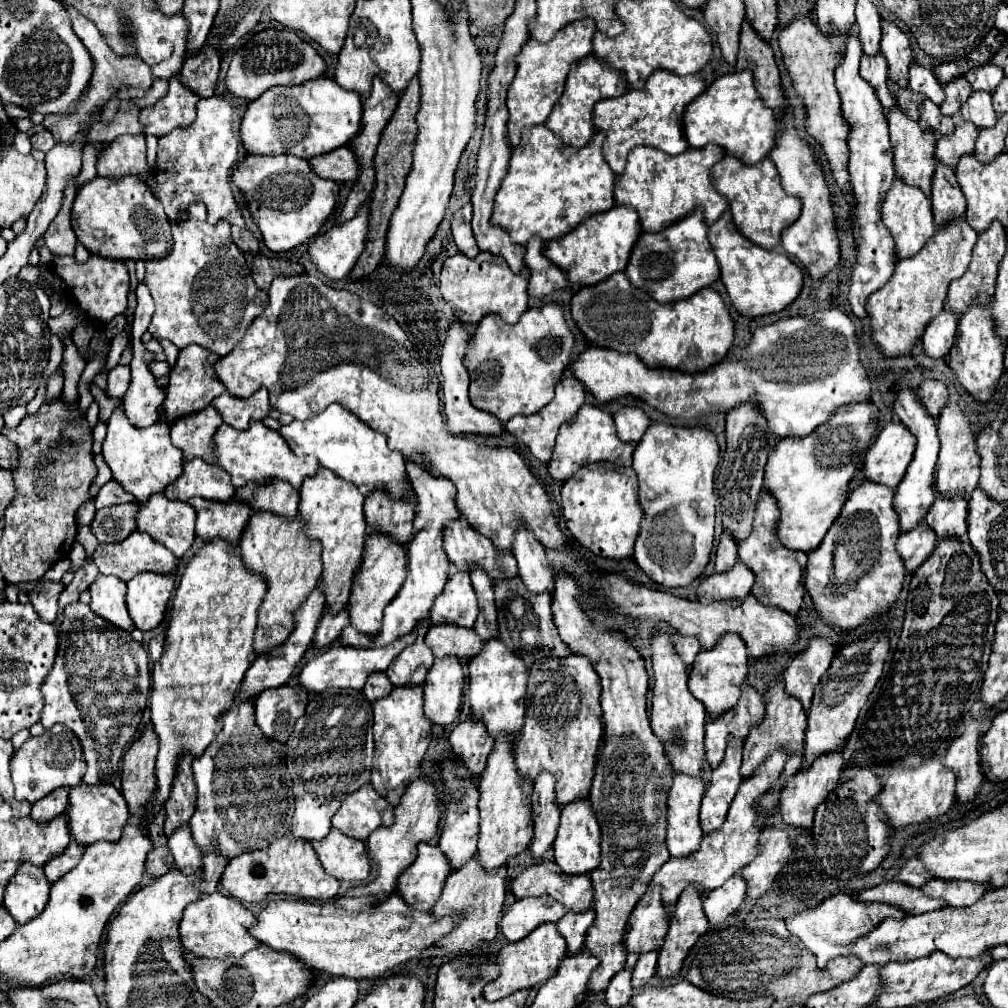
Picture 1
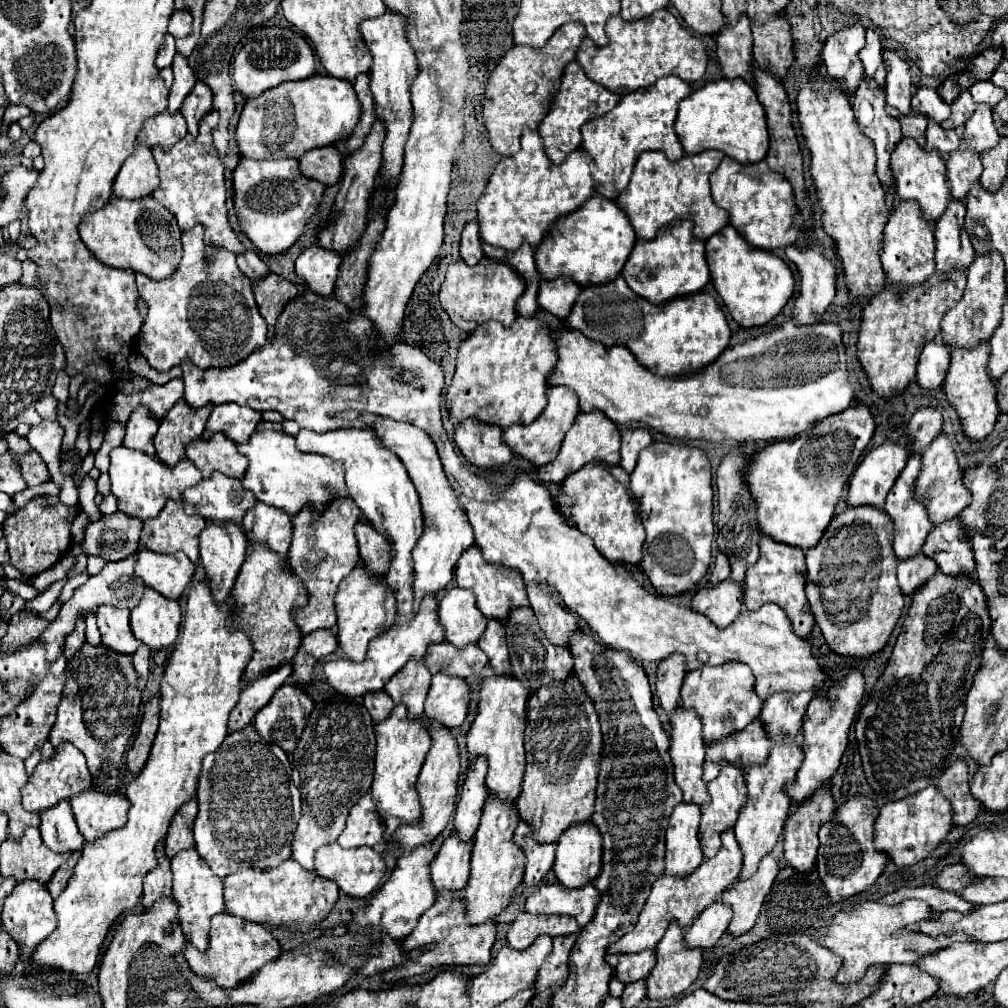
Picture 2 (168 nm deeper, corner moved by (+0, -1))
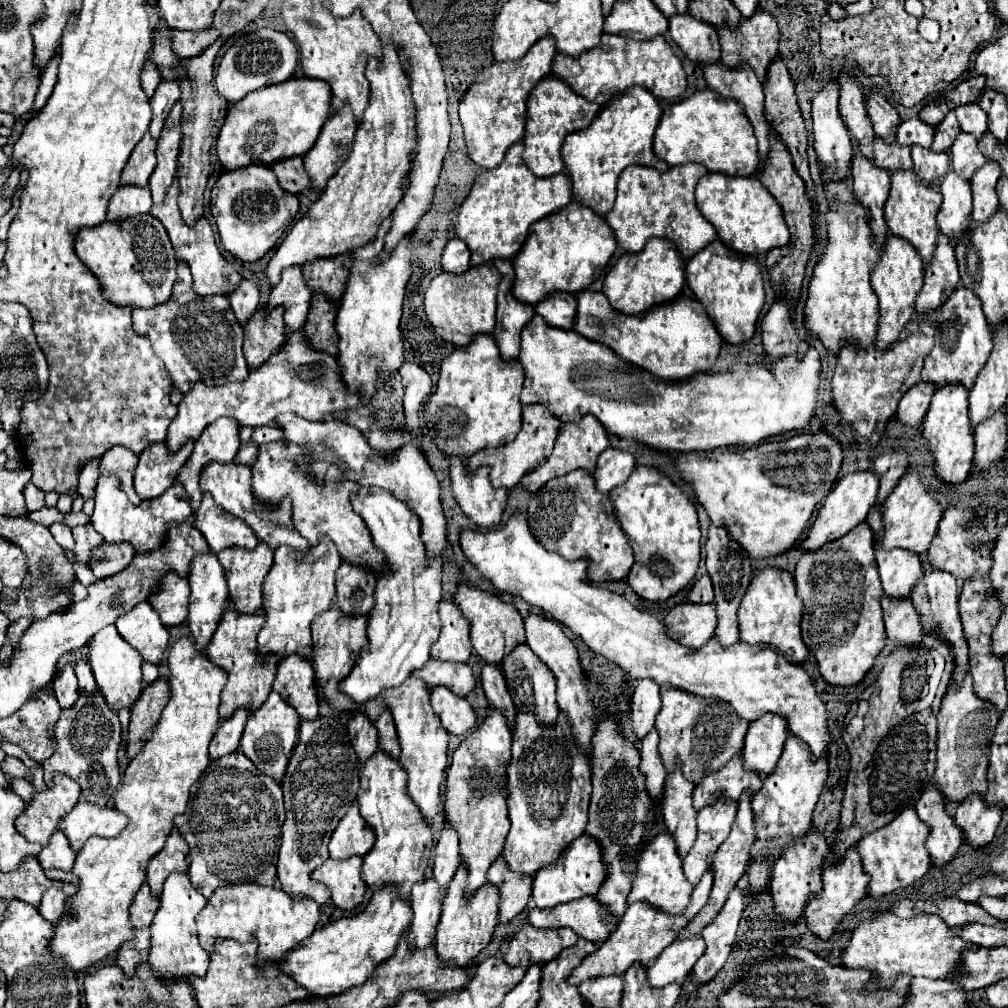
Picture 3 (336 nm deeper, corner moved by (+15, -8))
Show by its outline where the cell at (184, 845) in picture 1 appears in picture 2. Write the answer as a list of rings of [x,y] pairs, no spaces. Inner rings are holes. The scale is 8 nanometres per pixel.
[[[183,849],[171,859],[171,871],[173,871],[173,897],[179,905],[179,921],[181,929],[191,941],[197,945],[197,949],[207,949],[207,929],[209,919],[215,913],[221,913],[225,909],[223,903],[223,881],[211,873],[209,865],[199,857],[197,849]]]

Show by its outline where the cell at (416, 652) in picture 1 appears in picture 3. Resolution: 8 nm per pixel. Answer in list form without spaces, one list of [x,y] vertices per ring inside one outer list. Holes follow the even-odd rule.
[[[372,698],[364,704],[366,716],[378,730],[378,744],[386,752],[376,752],[366,764],[364,772],[360,776],[360,790],[358,790],[358,806],[364,816],[364,820],[374,828],[376,844],[374,848],[364,856],[362,864],[362,878],[368,888],[380,890],[388,884],[394,884],[404,900],[410,898],[410,890],[416,882],[424,882],[426,878],[426,866],[420,866],[424,850],[426,854],[432,850],[432,830],[428,822],[424,820],[420,808],[414,804],[414,800],[406,792],[406,772],[398,764],[400,756],[400,744],[396,736],[396,726],[392,720],[390,710],[384,706],[380,698]]]

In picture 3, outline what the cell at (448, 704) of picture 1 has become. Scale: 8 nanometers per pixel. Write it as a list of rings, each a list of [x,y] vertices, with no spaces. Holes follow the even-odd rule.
[[[444,686],[432,688],[430,694],[430,704],[440,718],[442,726],[450,734],[464,734],[466,730],[472,730],[476,724],[476,714],[472,706],[466,702],[466,698],[456,696]]]

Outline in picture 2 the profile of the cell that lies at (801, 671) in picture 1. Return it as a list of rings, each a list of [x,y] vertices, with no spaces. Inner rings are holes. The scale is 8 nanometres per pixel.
[[[815,689],[801,693],[781,691],[767,697],[761,709],[761,721],[765,725],[767,735],[771,739],[779,737],[779,733],[787,733],[789,737],[795,737],[803,725],[803,715],[813,695]]]

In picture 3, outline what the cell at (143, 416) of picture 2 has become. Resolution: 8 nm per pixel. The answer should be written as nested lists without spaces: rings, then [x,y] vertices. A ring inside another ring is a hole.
[[[110,448],[100,458],[100,476],[110,476],[110,474],[118,476],[120,488],[128,494],[128,498],[130,498],[130,502],[134,506],[140,502],[138,494],[134,492],[134,484],[132,484],[136,460],[138,460],[138,456],[132,454],[132,452],[128,452],[126,448]]]

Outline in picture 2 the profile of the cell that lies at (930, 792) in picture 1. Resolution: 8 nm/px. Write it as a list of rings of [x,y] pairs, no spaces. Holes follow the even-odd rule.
[[[929,785],[913,795],[903,799],[887,801],[879,809],[879,817],[875,821],[875,849],[883,849],[897,867],[913,865],[925,859],[931,849],[945,839],[953,821],[951,821],[951,805],[941,795],[935,785]]]

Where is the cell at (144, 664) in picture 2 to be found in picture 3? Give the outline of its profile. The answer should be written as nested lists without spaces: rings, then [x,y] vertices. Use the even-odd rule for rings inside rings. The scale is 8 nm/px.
[[[122,708],[122,710],[118,712],[119,721],[122,727],[122,746],[123,747],[126,747],[128,742],[128,726],[130,721],[130,713],[131,713],[130,709],[127,709],[127,708]]]

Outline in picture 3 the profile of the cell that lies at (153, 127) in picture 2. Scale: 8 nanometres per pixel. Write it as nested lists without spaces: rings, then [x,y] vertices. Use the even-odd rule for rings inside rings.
[[[148,134],[136,144],[132,150],[128,164],[122,170],[120,184],[122,186],[148,186],[148,178],[154,172],[156,166],[156,140],[152,140]]]

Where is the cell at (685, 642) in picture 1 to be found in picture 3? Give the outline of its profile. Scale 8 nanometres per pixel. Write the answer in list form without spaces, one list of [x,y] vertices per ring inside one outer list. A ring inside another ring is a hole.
[[[640,680],[632,696],[632,730],[636,734],[636,748],[642,738],[654,728],[656,712],[660,712],[660,688],[652,680]]]

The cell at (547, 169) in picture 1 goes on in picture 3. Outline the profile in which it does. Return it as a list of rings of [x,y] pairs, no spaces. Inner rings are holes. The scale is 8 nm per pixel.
[[[522,142],[514,144],[500,166],[492,170],[480,172],[474,180],[466,200],[462,202],[454,228],[456,236],[466,242],[472,252],[470,266],[482,266],[488,260],[510,260],[516,256],[520,246],[524,244],[530,226],[536,220],[556,212],[556,208],[564,208],[572,200],[572,184],[570,178],[560,172],[550,178],[534,176],[522,160]]]

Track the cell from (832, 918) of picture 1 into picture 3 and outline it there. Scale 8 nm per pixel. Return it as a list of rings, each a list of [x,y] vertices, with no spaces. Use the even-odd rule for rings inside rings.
[[[892,912],[878,914],[874,920],[864,920],[850,938],[848,948],[840,954],[840,960],[846,968],[870,968],[880,978],[870,982],[870,990],[878,990],[884,986],[892,986],[896,976],[912,974],[912,976],[926,976],[926,978],[946,978],[960,972],[962,952],[966,944],[948,924],[934,916],[924,914],[914,920],[898,918]]]

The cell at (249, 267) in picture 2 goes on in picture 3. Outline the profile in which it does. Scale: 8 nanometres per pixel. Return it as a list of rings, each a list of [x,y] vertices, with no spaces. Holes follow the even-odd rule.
[[[242,280],[240,288],[236,292],[232,292],[230,304],[232,304],[236,320],[240,322],[240,326],[244,326],[258,308],[258,288],[256,288],[256,284],[252,280]]]

